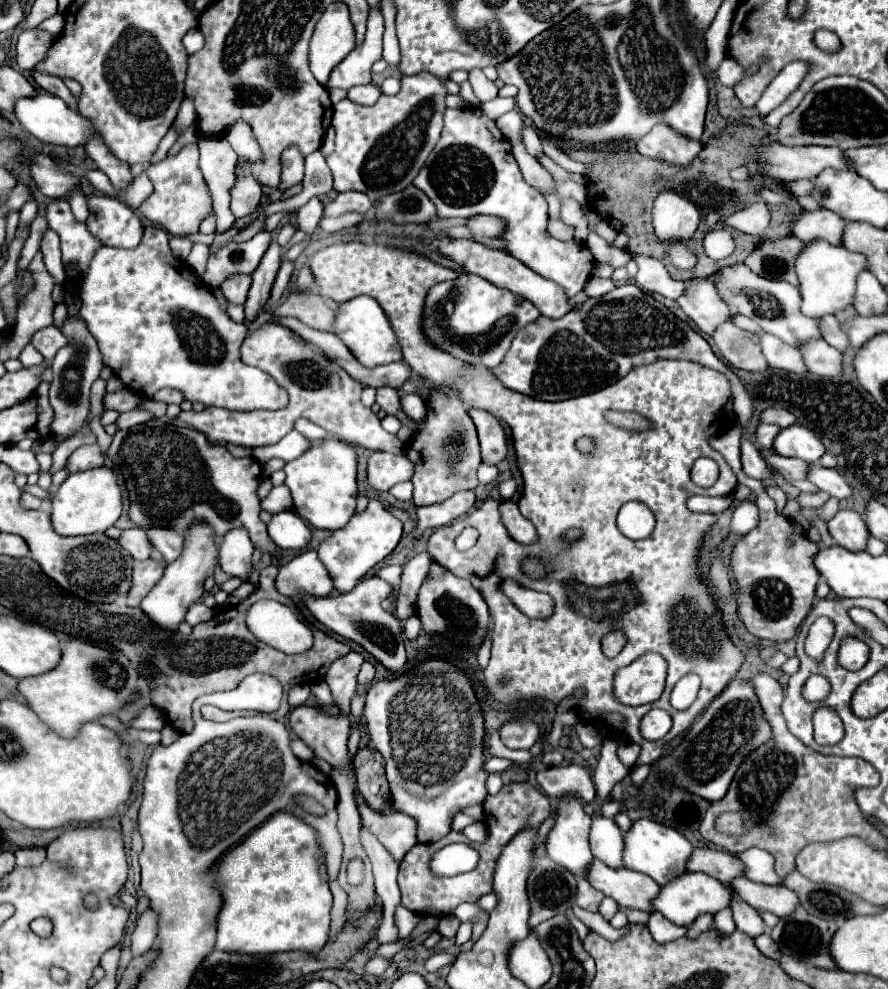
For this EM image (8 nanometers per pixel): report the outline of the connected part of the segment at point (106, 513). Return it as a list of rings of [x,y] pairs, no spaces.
[[[100,466],[84,472],[70,474],[52,496],[52,524],[62,536],[80,536],[104,532],[114,526],[122,512],[122,490],[112,468]]]

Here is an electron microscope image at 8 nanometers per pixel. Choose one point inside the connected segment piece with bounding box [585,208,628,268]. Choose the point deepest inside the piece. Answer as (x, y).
(598, 247)

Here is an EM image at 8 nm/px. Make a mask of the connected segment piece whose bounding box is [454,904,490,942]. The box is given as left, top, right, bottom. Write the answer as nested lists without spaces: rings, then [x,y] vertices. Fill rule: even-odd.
[[[460,904],[460,906],[456,908],[454,916],[456,916],[458,920],[468,920],[468,922],[472,922],[472,926],[474,926],[474,928],[472,928],[472,940],[476,942],[476,940],[482,936],[490,914],[484,912],[484,910],[482,910],[480,906],[476,906],[476,904]]]

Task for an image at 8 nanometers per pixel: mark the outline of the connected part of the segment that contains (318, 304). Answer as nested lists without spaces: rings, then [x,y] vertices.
[[[314,292],[288,294],[288,298],[282,302],[276,314],[294,316],[306,326],[320,332],[332,332],[334,326],[334,310],[324,304],[324,298],[320,294]]]

